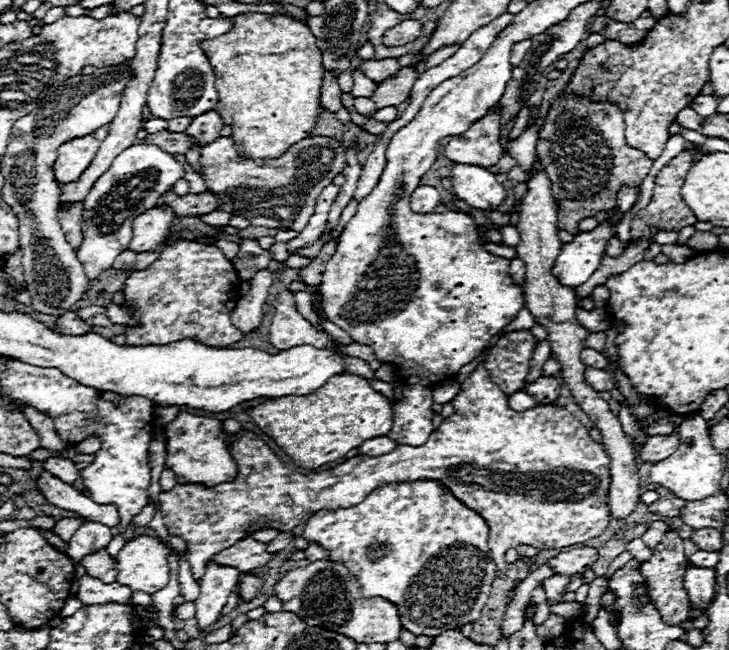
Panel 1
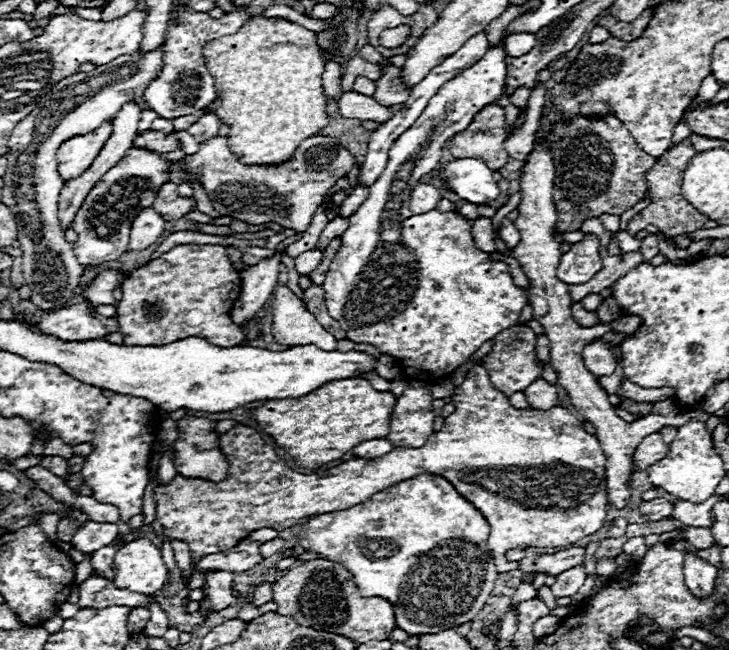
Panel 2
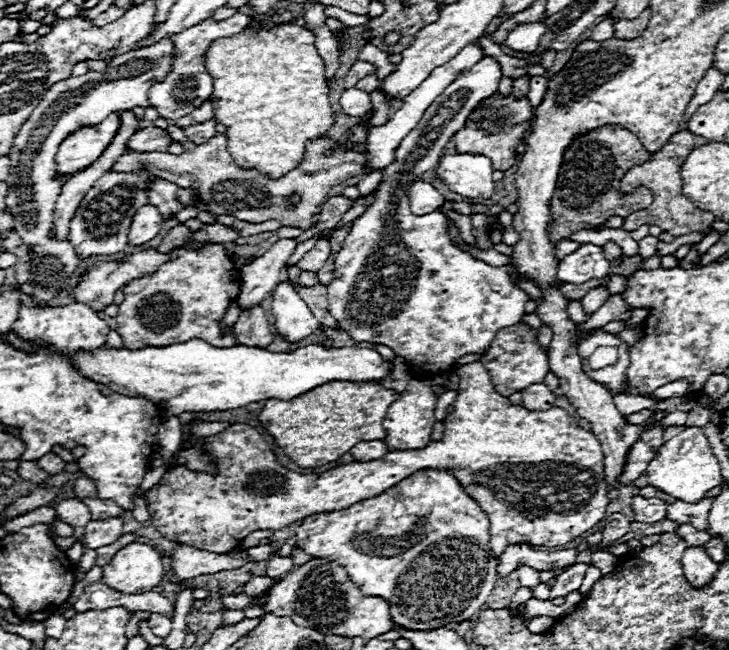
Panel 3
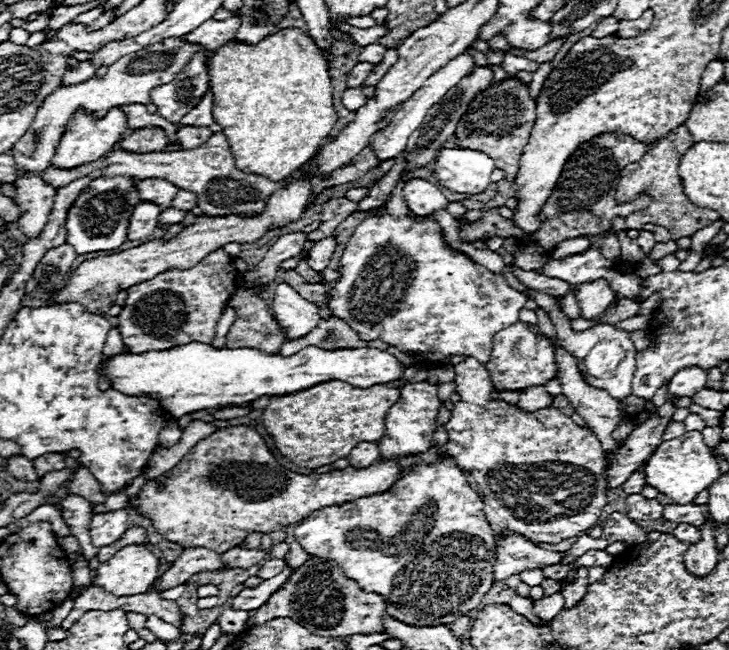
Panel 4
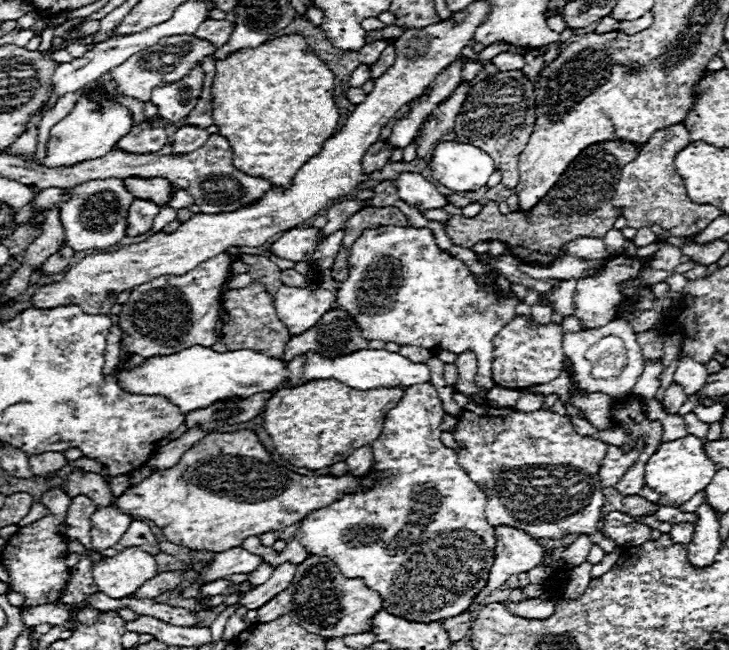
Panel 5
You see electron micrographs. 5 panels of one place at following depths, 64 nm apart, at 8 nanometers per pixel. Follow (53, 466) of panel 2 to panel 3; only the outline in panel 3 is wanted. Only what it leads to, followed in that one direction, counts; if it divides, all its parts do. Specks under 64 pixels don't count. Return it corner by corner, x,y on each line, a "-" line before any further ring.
52,452
46,454
46,456
42,456
42,458
38,458
36,464
38,464
42,470
46,470
48,474
60,474
60,472
64,470
64,466
66,466
66,462
64,462
60,456
52,454

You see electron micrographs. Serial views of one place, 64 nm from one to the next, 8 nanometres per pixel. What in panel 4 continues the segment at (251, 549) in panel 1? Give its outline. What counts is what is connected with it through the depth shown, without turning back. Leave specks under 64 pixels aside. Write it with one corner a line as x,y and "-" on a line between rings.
184,548
180,558
154,582
150,588
152,592
162,592
168,588
174,588
178,584
184,584
190,576
198,572
214,572
224,566
220,554
208,550
208,548

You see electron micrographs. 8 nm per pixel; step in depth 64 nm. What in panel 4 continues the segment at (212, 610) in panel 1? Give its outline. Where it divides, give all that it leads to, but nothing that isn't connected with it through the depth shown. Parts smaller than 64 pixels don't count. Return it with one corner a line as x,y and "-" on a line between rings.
284,568
278,576
264,580
258,588
246,588
242,590
238,596
234,596
232,600
232,608
234,610
258,610
292,574
292,568

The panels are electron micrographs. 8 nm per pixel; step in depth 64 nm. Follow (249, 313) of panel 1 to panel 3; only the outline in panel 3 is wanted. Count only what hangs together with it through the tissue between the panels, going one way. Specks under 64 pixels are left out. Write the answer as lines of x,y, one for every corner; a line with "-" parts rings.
292,238
278,240
264,256
256,258
240,270
242,284
240,296
236,300
240,310
260,306
272,294
272,290
280,284
280,270
286,266
294,248
296,242

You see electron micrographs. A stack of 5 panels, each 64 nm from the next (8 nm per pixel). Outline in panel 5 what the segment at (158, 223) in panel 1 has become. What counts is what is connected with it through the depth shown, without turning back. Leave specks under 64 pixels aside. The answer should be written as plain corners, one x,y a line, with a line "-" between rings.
134,200
130,210
128,210
128,224
126,224
126,236
142,236
146,234
152,224
156,214
160,212
160,206
150,202
150,200

